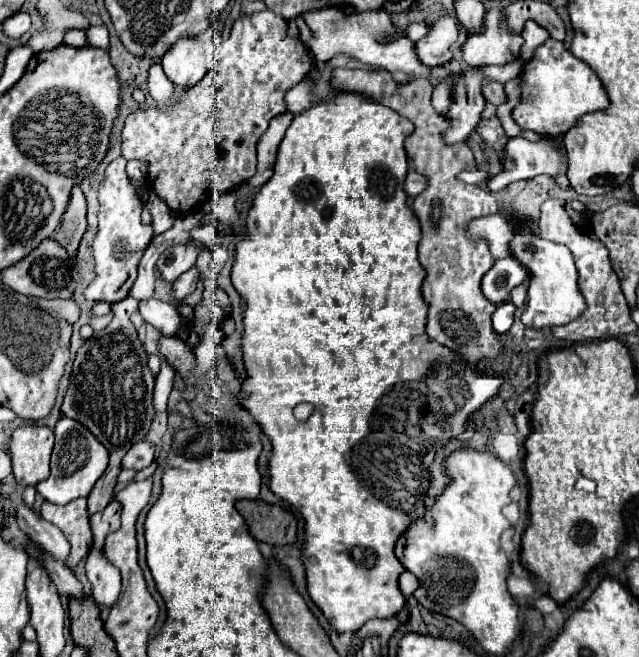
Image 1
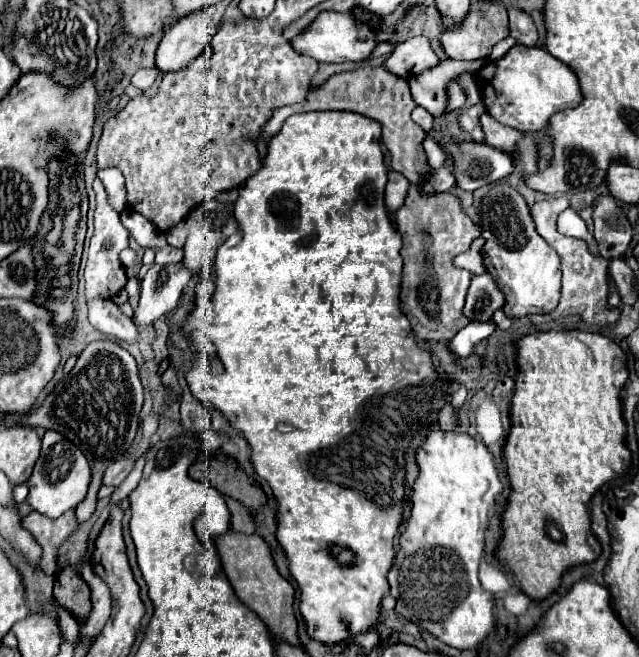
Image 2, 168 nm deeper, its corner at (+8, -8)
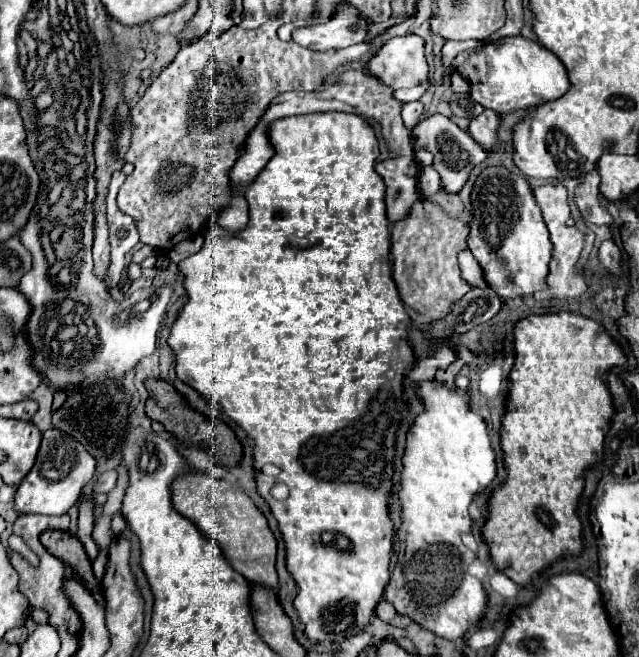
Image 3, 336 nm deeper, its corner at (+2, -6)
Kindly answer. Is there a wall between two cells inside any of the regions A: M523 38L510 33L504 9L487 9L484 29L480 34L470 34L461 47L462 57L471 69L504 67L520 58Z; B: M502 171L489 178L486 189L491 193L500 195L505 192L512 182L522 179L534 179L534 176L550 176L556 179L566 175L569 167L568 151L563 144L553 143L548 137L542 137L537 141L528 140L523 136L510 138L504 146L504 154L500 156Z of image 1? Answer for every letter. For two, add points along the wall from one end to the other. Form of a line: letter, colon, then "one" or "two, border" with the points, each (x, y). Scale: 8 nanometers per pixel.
A: one
B: one

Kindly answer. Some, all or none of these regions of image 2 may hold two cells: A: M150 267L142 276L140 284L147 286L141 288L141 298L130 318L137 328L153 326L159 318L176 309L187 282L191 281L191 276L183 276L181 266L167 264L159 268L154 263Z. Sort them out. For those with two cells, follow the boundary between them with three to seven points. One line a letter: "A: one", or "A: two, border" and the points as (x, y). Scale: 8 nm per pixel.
A: one

